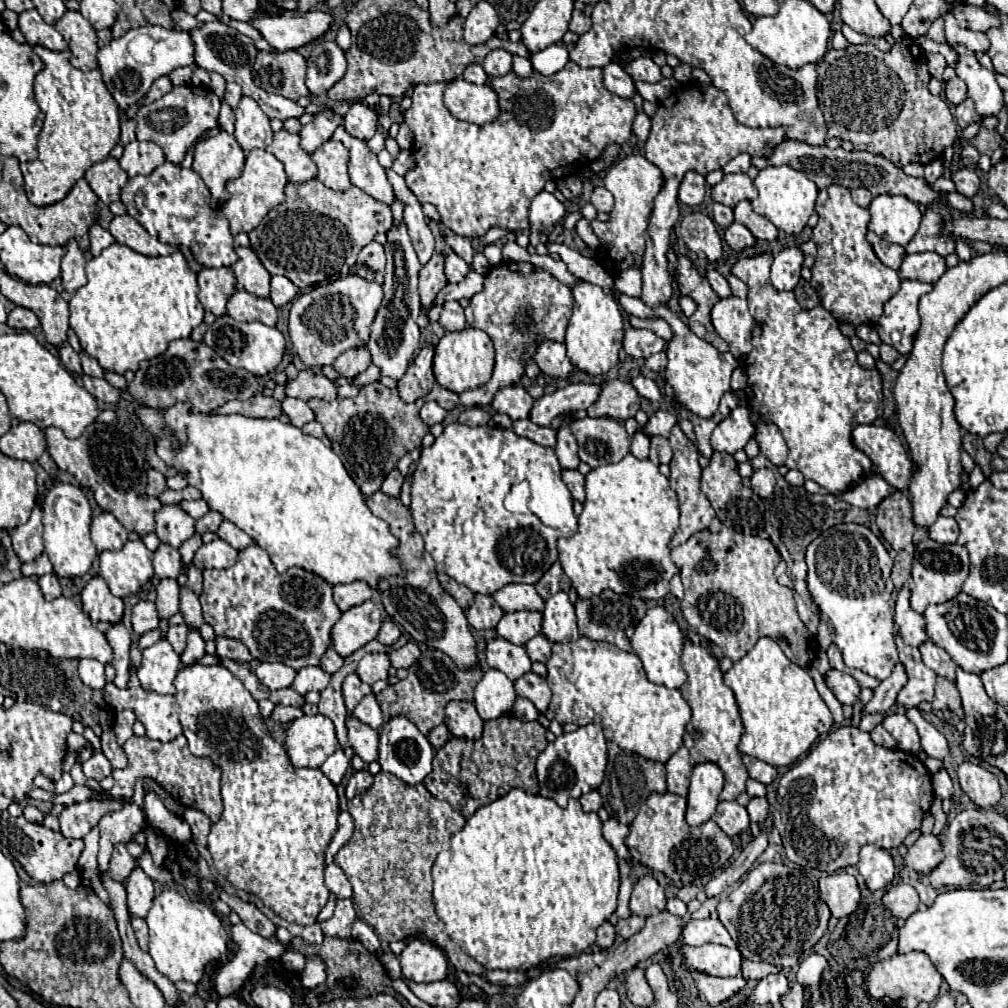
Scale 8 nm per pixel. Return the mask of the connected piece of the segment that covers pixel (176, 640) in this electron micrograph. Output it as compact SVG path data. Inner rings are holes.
M181 624L181 626L169 626L165 638L171 642L173 650L177 654L181 654L185 650L185 644L187 644L187 634L189 634L189 628L185 624Z

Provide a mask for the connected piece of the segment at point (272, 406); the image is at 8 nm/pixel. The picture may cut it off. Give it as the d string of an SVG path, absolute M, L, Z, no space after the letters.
M259 394L245 402L239 402L239 400L227 402L217 412L219 414L237 414L239 412L239 414L245 414L251 418L279 418L283 414L283 408L281 408L281 402L275 400L273 396Z

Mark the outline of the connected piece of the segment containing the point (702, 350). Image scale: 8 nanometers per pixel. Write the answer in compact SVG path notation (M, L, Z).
M615 288L615 292L617 292L619 306L625 312L629 312L631 316L637 316L637 318L663 318L663 320L669 322L671 332L673 332L673 338L667 342L669 364L665 368L665 378L673 386L675 396L687 406L687 410L691 410L693 414L697 414L701 418L711 418L715 414L717 406L719 406L721 396L731 390L731 386L729 386L731 374L733 374L735 368L739 368L737 358L731 352L727 352L727 354L717 352L709 342L705 342L699 336L695 336L689 330L689 326L679 318L679 314L673 312L673 310L669 310L667 306L659 304L657 308L649 308L641 298L625 296L617 288Z

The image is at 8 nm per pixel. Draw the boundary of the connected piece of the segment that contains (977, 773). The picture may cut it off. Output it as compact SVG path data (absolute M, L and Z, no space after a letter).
M963 762L959 766L959 784L961 790L981 808L991 808L999 804L1001 800L1001 788L999 780L993 772L987 768L973 764L973 762Z

